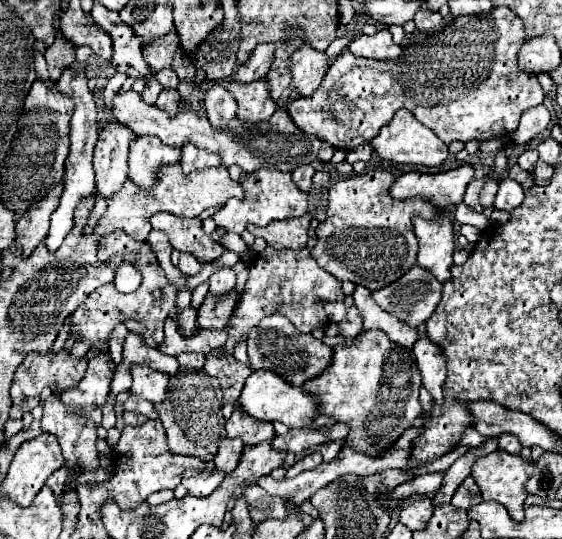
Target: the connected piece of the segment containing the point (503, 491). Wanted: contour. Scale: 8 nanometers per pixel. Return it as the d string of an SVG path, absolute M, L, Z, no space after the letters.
M497 449L491 455L487 455L483 459L477 459L473 463L471 477L475 479L475 483L477 483L479 491L481 491L481 497L485 501L497 501L497 503L505 505L509 515L511 515L511 519L513 521L521 521L523 519L523 501L527 497L523 485L529 479L529 475L533 473L533 469L535 469L535 463L531 463L531 461L527 463L519 455L511 455L511 453L503 451L503 449Z

